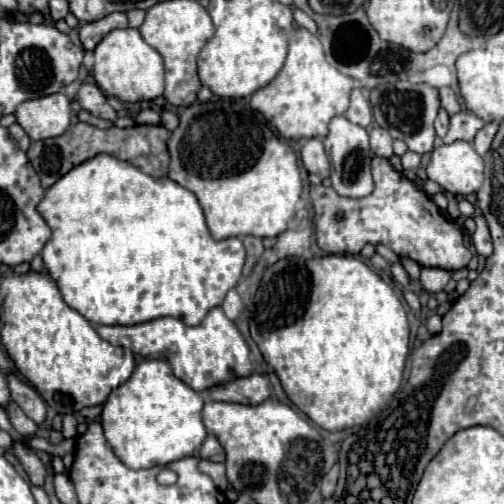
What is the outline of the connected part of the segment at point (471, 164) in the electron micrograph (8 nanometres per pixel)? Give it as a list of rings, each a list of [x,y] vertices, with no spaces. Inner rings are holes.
[[[457,141],[433,149],[427,177],[453,195],[475,193],[483,183],[483,159],[471,143]]]

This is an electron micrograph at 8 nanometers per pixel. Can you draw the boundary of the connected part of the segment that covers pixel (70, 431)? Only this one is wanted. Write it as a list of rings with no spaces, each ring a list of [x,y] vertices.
[[[72,414],[63,416],[62,434],[65,439],[77,437],[77,421],[75,421],[75,417]]]

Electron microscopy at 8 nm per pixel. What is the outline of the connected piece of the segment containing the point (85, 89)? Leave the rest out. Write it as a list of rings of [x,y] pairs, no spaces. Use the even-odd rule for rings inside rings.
[[[83,83],[79,87],[77,101],[79,101],[81,109],[89,111],[91,115],[97,115],[97,117],[103,117],[109,121],[115,121],[115,117],[117,117],[113,107],[107,103],[107,97],[103,95],[103,91],[95,83]]]

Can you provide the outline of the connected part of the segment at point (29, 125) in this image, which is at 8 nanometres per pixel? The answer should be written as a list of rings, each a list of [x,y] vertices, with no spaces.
[[[63,93],[29,99],[17,107],[15,117],[31,141],[57,137],[67,131],[71,121],[69,99]]]

